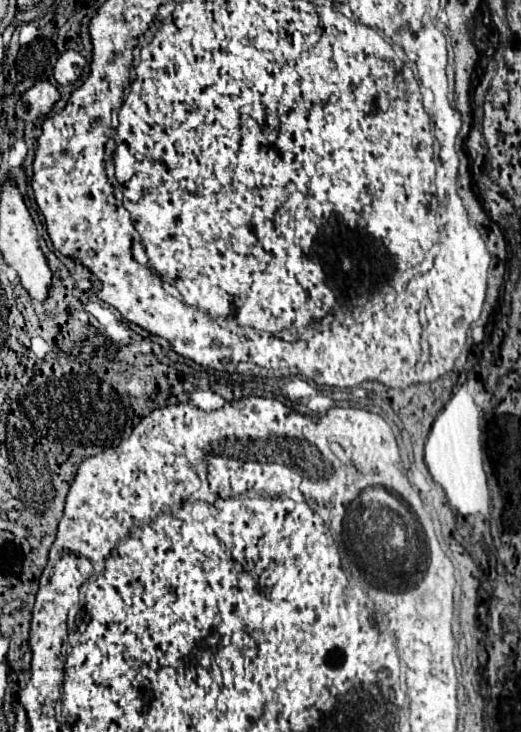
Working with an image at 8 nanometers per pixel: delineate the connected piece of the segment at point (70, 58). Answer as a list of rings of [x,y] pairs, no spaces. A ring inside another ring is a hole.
[[[67,51],[57,59],[57,65],[53,69],[53,75],[59,85],[71,85],[75,83],[85,67],[85,57],[81,57],[77,51]]]

